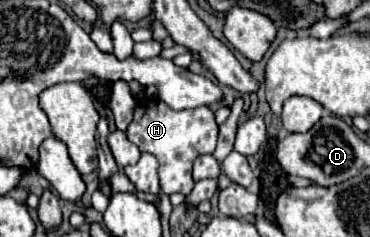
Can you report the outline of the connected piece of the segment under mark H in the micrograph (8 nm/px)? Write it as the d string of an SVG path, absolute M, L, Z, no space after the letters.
M147 99L135 107L135 115L131 125L127 127L127 137L133 141L141 153L153 153L159 161L159 181L161 191L171 193L183 193L189 195L193 189L191 179L191 165L199 155L213 153L217 145L219 125L215 123L213 111L209 107L197 107L197 109L185 109L175 111L167 107L161 99Z

